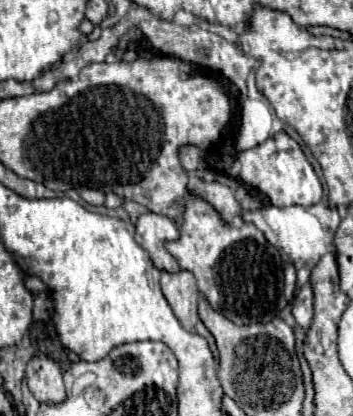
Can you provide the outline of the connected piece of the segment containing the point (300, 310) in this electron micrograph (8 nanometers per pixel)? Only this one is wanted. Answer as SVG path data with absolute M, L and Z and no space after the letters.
M309 284L301 286L295 294L295 300L293 300L293 316L297 320L297 324L307 330L311 320L313 320L313 290Z

